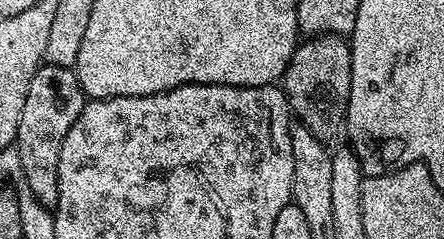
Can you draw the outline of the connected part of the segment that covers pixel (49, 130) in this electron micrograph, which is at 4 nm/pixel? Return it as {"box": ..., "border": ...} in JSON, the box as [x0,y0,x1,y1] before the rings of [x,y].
{"box":[16,63,87,207],"border":[[[43,63],[39,65],[36,75],[32,75],[28,96],[24,99],[24,111],[20,115],[16,146],[20,153],[24,180],[26,179],[25,188],[42,206],[53,207],[58,203],[60,147],[87,100],[78,76],[69,65]]]}

